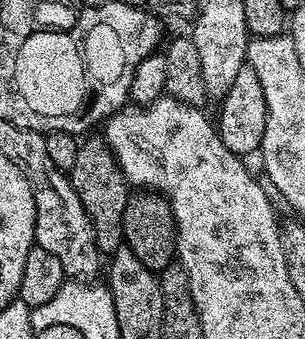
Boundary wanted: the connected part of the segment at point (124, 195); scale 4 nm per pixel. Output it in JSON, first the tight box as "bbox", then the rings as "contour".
{"bbox":[69,134,129,253],"contour":[[[91,134],[80,143],[77,158],[73,160],[69,171],[69,179],[81,198],[85,210],[91,215],[91,225],[95,230],[95,245],[100,253],[118,253],[124,247],[123,215],[129,199],[129,181],[119,168],[119,159],[108,146],[102,135]]]}

